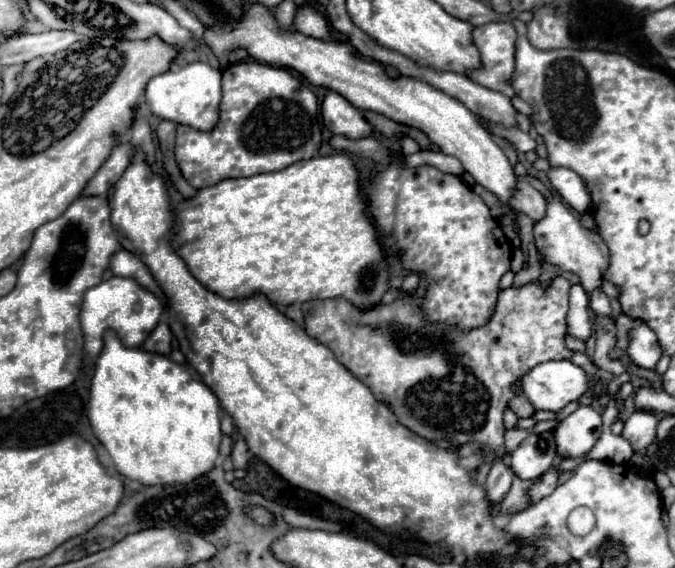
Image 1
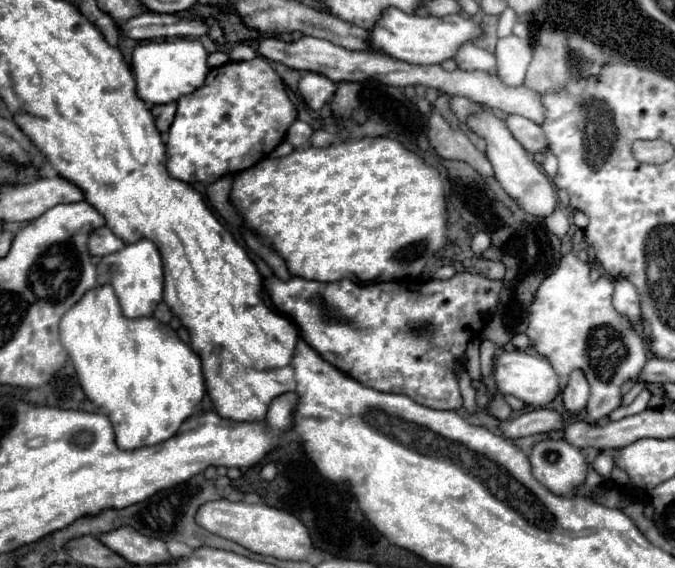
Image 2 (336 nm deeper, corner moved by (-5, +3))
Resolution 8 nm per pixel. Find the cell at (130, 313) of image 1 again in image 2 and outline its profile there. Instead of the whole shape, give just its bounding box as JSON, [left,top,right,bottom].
[97,239,163,317]

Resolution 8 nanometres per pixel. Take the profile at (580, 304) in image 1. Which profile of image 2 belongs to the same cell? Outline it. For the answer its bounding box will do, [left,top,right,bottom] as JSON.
[563,373,589,415]

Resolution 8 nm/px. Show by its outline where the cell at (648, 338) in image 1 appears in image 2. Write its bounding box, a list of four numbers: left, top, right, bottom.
[613,277,641,321]

